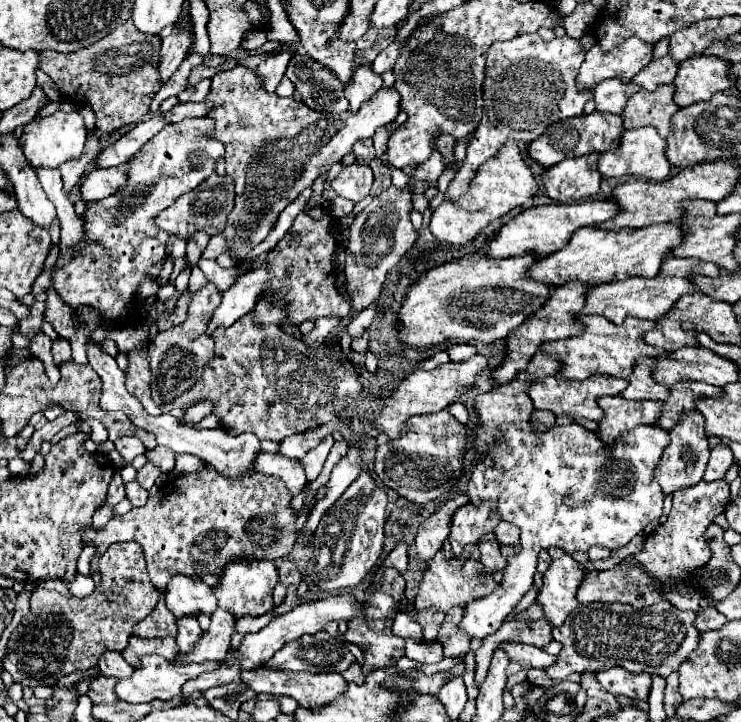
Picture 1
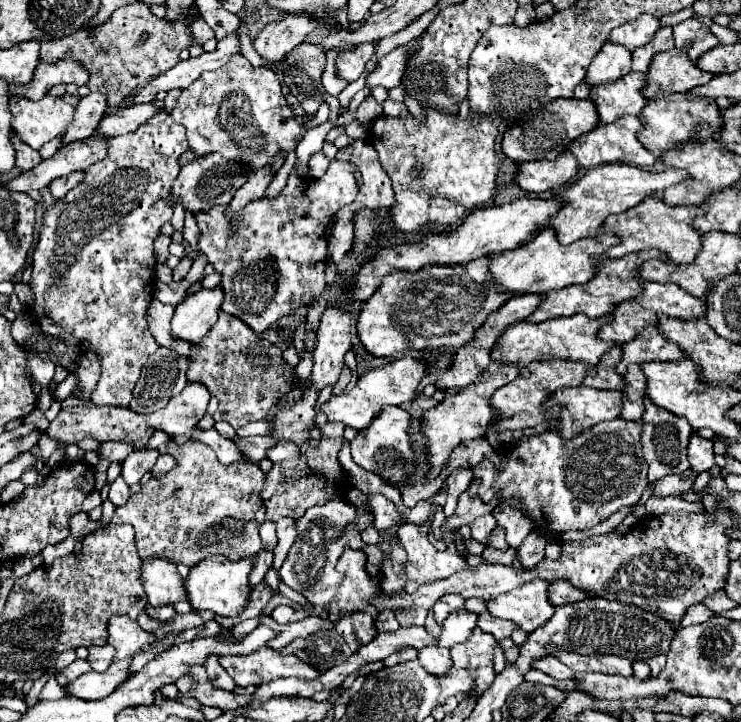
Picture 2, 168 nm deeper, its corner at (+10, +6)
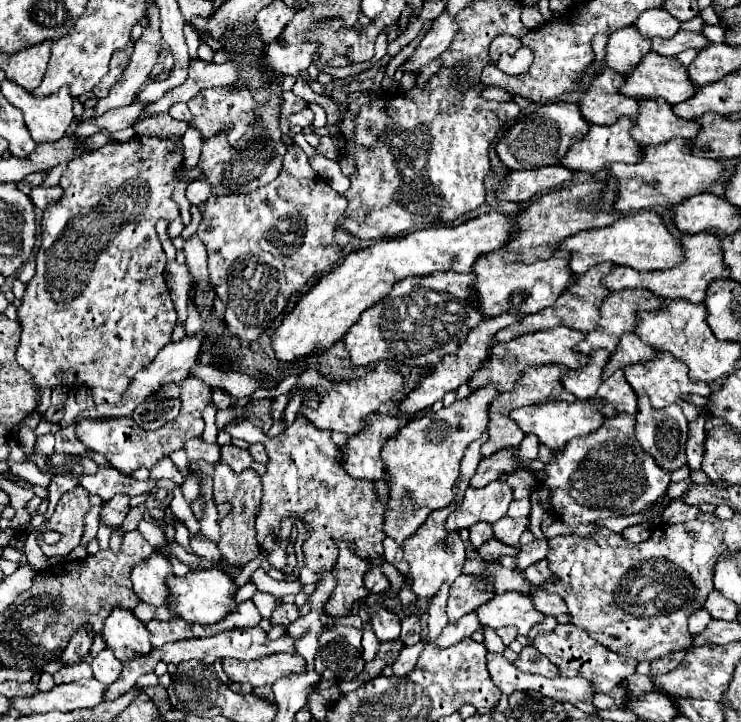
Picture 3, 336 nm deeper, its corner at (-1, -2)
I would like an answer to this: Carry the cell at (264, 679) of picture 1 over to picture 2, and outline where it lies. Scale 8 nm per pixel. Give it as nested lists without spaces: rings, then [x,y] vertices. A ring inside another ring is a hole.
[[[259,648],[257,652],[245,656],[221,656],[219,664],[227,670],[227,674],[235,680],[237,686],[259,686],[269,680],[289,676],[319,676],[319,670],[299,660],[297,656],[281,656],[277,650],[271,648]]]

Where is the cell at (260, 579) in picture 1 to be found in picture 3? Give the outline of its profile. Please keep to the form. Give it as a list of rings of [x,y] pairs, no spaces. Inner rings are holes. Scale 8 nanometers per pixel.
[[[218,566],[208,568],[208,570],[200,570],[200,572],[190,572],[184,578],[170,576],[168,588],[170,588],[170,594],[172,594],[170,608],[180,618],[184,618],[186,622],[192,622],[192,624],[218,624],[230,612],[234,612],[236,606],[238,606],[236,604],[236,592],[238,592],[236,580]]]

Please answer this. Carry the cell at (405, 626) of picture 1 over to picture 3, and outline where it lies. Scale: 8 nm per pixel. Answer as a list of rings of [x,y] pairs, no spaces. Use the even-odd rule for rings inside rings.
[[[372,606],[368,612],[372,614],[372,630],[380,642],[392,642],[400,638],[400,618],[396,614],[386,612],[380,606]]]

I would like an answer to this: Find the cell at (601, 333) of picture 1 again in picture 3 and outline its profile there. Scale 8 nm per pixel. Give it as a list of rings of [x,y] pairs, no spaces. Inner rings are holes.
[[[552,328],[552,330],[524,334],[510,342],[496,342],[488,360],[484,362],[484,366],[472,374],[470,388],[496,384],[496,390],[508,392],[508,388],[514,388],[516,380],[520,380],[520,372],[524,372],[524,368],[530,368],[530,366],[564,364],[564,366],[570,366],[572,370],[582,368],[584,364],[588,364],[588,358],[590,358],[588,354],[580,354],[576,350],[578,342],[582,342],[584,336],[586,336],[586,332],[576,332],[574,328]]]

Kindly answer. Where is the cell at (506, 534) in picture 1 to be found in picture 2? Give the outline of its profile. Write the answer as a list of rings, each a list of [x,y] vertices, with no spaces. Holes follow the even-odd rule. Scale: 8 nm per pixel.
[[[485,514],[481,518],[477,518],[469,528],[471,528],[471,536],[477,542],[487,542],[487,536],[491,534],[491,530],[497,526],[497,520],[491,514]]]

